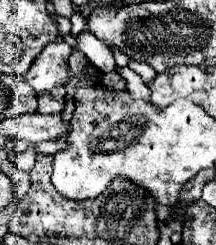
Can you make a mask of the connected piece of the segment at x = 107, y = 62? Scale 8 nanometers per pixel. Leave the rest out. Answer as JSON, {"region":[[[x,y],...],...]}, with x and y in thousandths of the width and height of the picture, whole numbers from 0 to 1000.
{"region":[[[421,131],[356,139],[347,171],[356,171],[356,204],[375,204],[431,261],[458,261],[477,294],[514,294],[542,278],[523,245],[523,212],[486,180],[468,180],[468,163],[449,163]]]}

